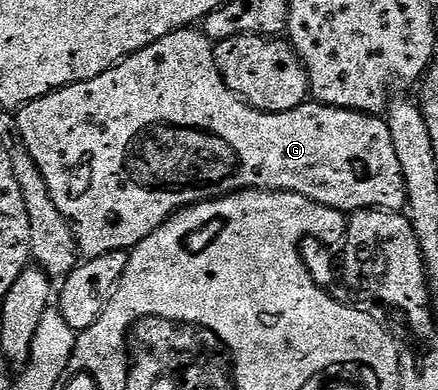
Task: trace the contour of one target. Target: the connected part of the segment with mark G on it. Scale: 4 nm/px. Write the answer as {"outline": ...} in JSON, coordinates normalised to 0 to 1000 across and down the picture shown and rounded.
{"outline":[[[441,69],[416,72],[409,82],[395,82],[347,108],[329,128],[288,146],[219,200],[201,200],[192,210],[174,210],[151,226],[112,236],[100,251],[39,279],[37,300],[46,344],[55,354],[55,374],[64,379],[75,413],[89,428],[128,536],[137,538],[137,549],[164,577],[178,644],[196,662],[306,636],[320,621],[329,621],[329,610],[338,610],[338,600],[354,595],[377,564],[386,564],[406,536],[429,533],[436,523],[454,523],[468,513],[498,513],[507,503],[527,503],[532,492],[564,487],[674,492],[685,497],[692,513],[737,523],[744,533],[765,533],[772,544],[792,549],[829,544],[836,533],[872,533],[881,544],[918,544],[927,533],[922,446],[916,444],[911,408],[904,405],[888,326],[870,295],[760,277],[724,262],[701,262],[676,282],[655,287],[596,287],[594,279],[562,264],[516,218],[493,169],[489,113]]]}

